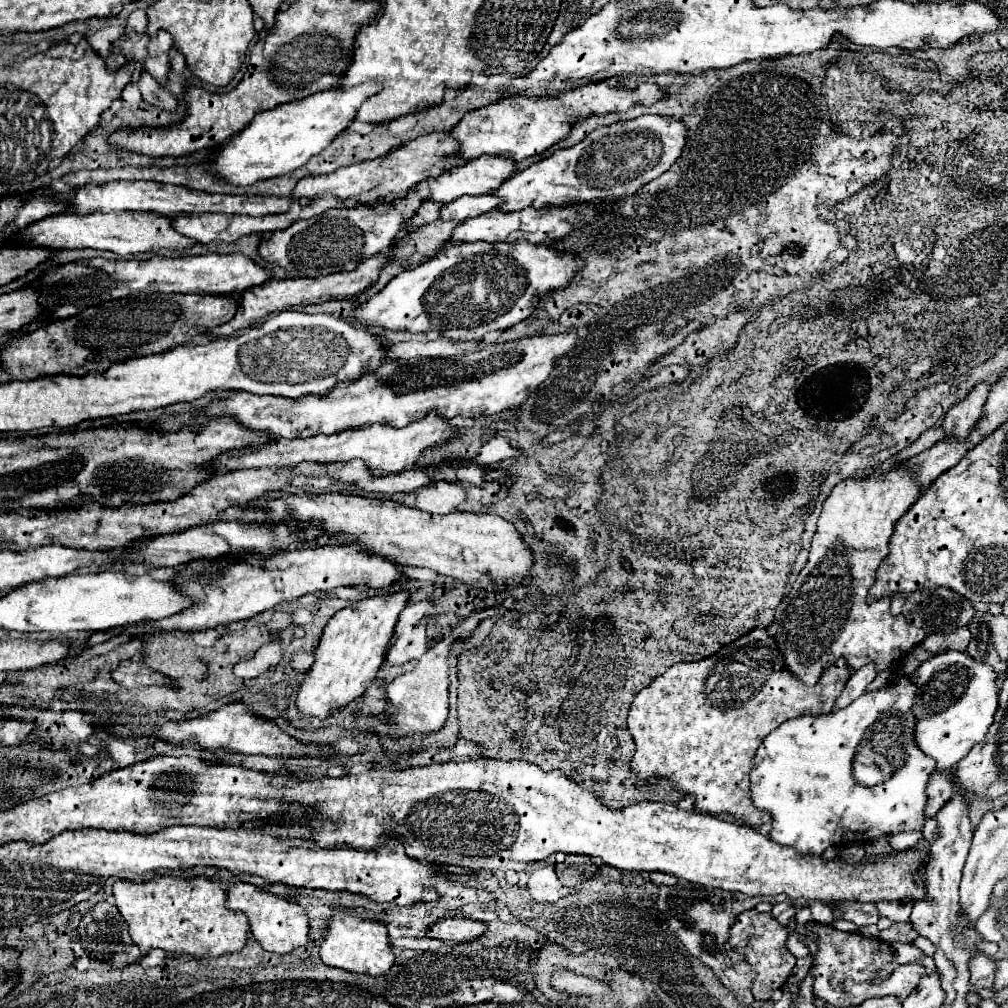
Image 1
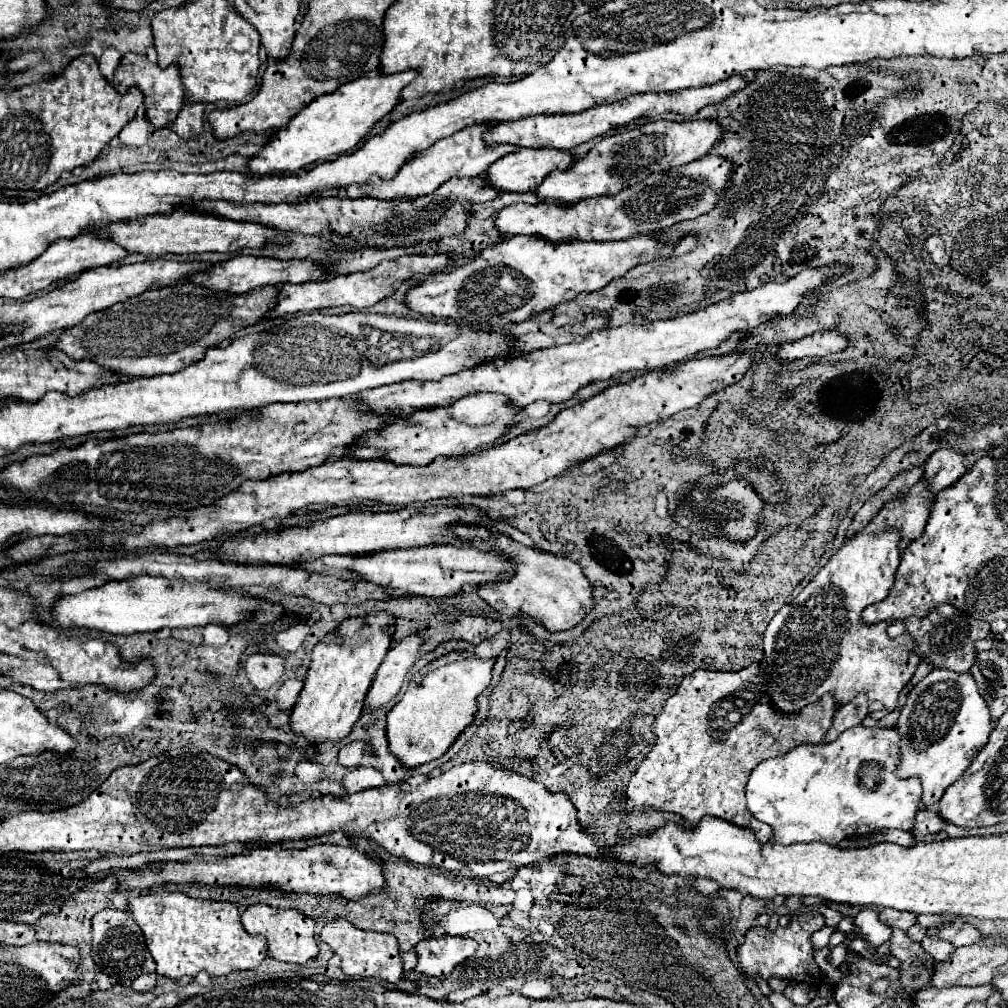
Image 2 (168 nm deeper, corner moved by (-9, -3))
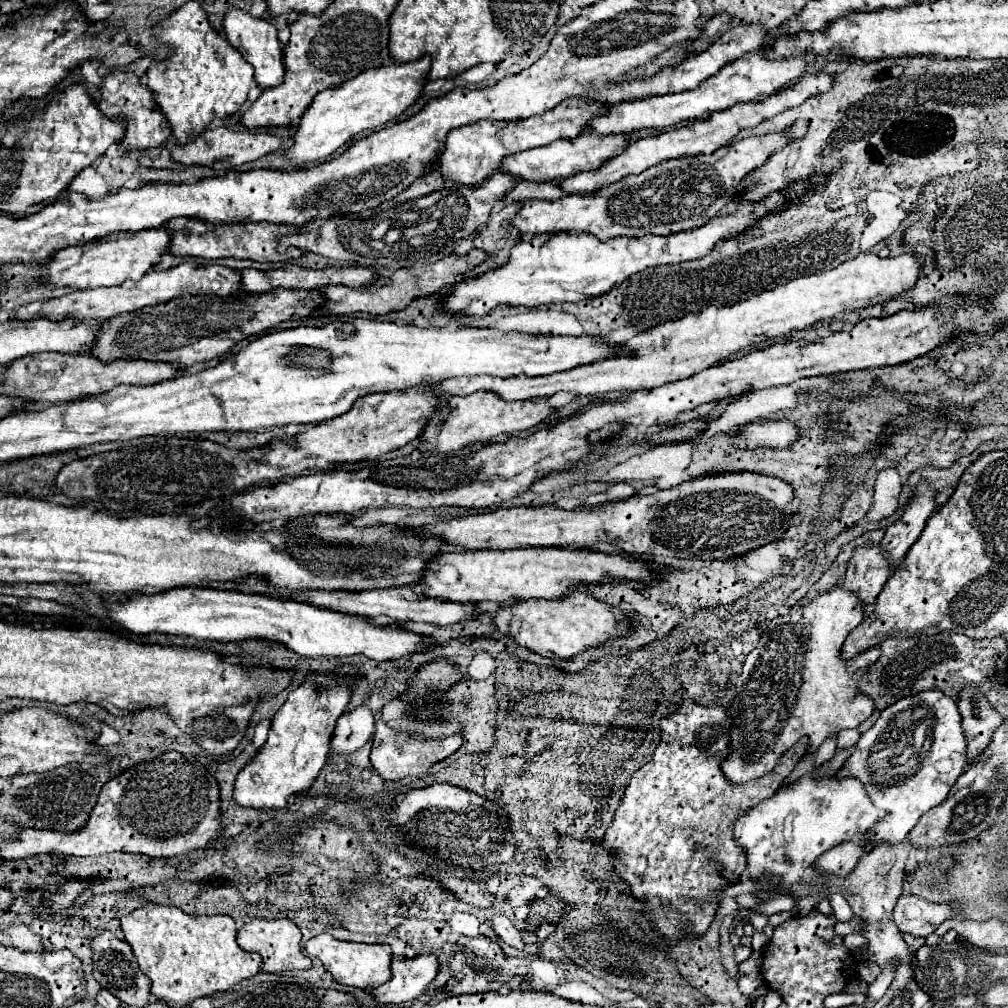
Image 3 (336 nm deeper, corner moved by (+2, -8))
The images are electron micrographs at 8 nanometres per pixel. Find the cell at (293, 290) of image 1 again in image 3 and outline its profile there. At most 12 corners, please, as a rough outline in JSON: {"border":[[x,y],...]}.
{"border":[[484,250],[400,268],[382,286],[328,286],[322,314],[404,310],[462,280]]}

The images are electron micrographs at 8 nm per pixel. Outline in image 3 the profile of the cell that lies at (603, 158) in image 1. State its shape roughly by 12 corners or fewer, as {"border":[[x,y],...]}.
{"border":[[804,72],[796,86],[706,120],[640,138],[600,168],[562,180],[592,194],[670,158],[712,154],[810,96],[834,74]]}

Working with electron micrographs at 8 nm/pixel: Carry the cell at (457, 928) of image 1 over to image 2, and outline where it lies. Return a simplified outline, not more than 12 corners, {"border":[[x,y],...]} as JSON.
{"border":[[453,935],[415,947],[415,971],[437,979],[471,957],[479,943]]}

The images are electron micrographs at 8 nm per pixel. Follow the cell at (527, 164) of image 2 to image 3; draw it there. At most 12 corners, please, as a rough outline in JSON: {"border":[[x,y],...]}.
{"border":[[624,134],[572,140],[504,158],[524,180],[564,180],[596,170],[628,146]]}

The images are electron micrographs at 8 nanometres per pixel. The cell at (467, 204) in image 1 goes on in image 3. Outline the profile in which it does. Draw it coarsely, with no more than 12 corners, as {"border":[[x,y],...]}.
{"border":[[522,180],[504,202],[556,200],[560,182]]}

